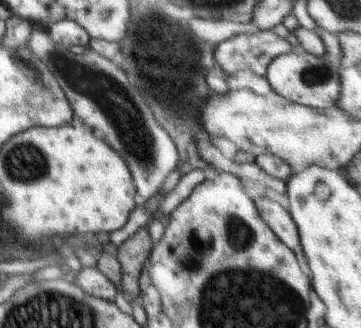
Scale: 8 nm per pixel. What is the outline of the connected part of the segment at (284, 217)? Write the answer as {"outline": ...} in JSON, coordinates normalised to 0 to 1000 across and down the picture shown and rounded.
{"outline":[[[723,604],[704,613],[706,631],[717,646],[729,674],[756,701],[778,741],[789,744],[801,762],[820,777],[823,796],[839,817],[839,832],[861,845],[859,820],[853,817],[850,787],[845,784],[828,713],[817,677],[803,659],[803,646],[789,640],[778,622],[753,607]]]}

